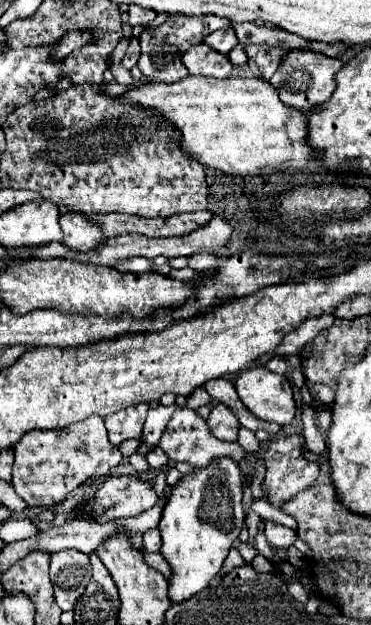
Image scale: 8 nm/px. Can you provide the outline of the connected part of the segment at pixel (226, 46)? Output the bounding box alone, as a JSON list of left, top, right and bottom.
[204,28,238,54]

